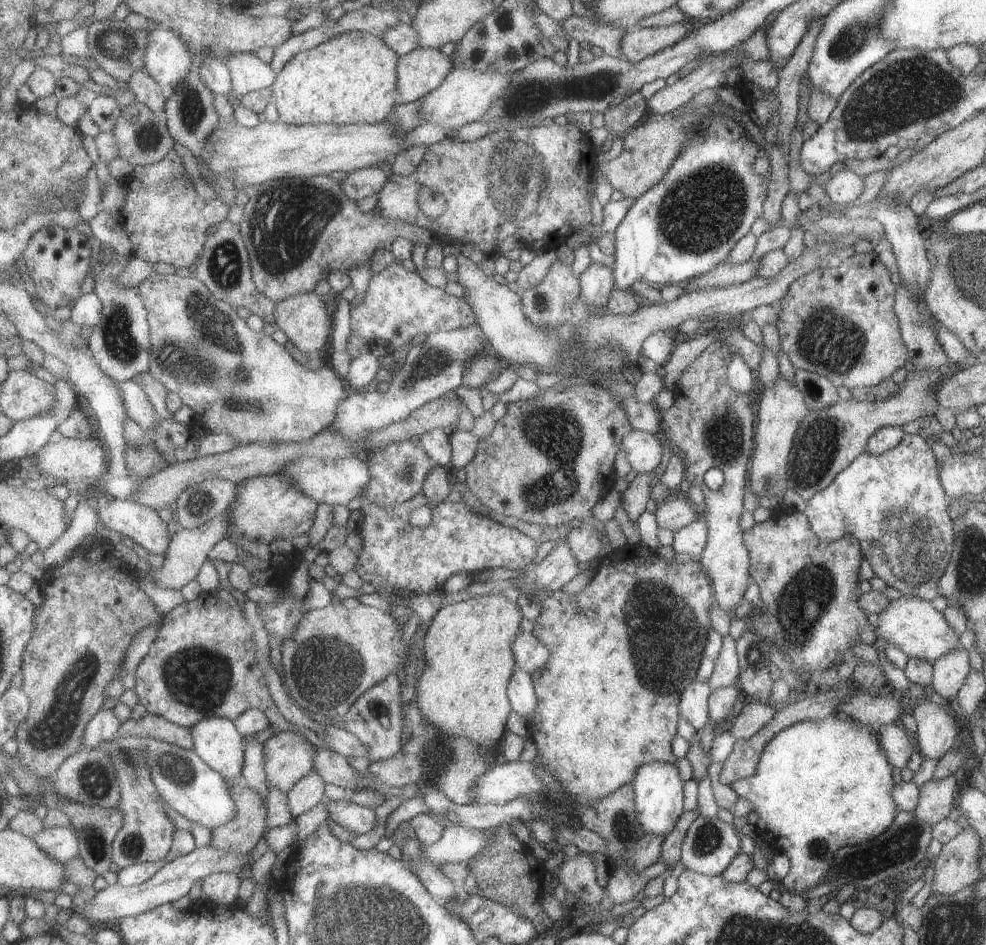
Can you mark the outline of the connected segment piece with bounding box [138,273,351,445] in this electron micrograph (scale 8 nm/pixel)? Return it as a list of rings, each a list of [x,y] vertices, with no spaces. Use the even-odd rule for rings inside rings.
[[[157,273],[153,275],[153,278],[144,280],[138,288],[141,293],[141,298],[143,298],[145,306],[148,308],[148,319],[151,325],[151,344],[153,344],[153,346],[151,348],[151,370],[149,370],[149,374],[154,380],[162,384],[167,391],[174,391],[181,398],[185,406],[190,407],[195,412],[194,422],[196,427],[207,427],[213,434],[229,434],[235,442],[248,445],[253,441],[259,440],[309,440],[335,422],[335,418],[337,418],[337,408],[339,408],[339,404],[347,398],[347,394],[351,390],[335,368],[329,368],[329,366],[326,365],[323,368],[319,368],[319,370],[309,370],[309,368],[305,368],[301,362],[297,362],[297,360],[289,354],[289,350],[287,350],[284,345],[279,344],[271,335],[267,336],[265,332],[252,330],[251,326],[249,326],[249,322],[237,314],[236,307],[217,298],[217,296],[207,288],[207,285],[203,284],[203,281],[199,280],[199,277],[195,275],[183,277],[176,273],[173,275]]]

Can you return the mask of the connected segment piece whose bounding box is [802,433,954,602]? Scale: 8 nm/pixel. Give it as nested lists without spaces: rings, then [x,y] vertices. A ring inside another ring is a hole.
[[[905,433],[895,448],[881,454],[861,452],[851,460],[835,478],[819,492],[806,500],[803,513],[809,522],[809,530],[821,542],[835,542],[839,538],[853,536],[859,544],[859,554],[864,558],[874,576],[881,578],[885,586],[891,586],[903,597],[919,598],[931,602],[938,595],[938,580],[943,574],[953,550],[954,520],[948,513],[948,502],[938,477],[937,463],[922,433]]]

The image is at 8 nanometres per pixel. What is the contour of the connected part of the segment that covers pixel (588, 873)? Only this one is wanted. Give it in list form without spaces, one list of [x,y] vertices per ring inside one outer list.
[[[578,850],[575,856],[562,862],[558,872],[558,882],[589,909],[593,905],[600,906],[604,894],[604,889],[595,881],[597,874],[593,866],[593,858],[587,852]]]

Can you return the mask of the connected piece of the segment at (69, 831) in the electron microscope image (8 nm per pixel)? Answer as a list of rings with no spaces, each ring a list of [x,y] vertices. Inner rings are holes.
[[[46,827],[33,840],[45,850],[53,860],[69,862],[79,858],[79,836],[71,827]]]

